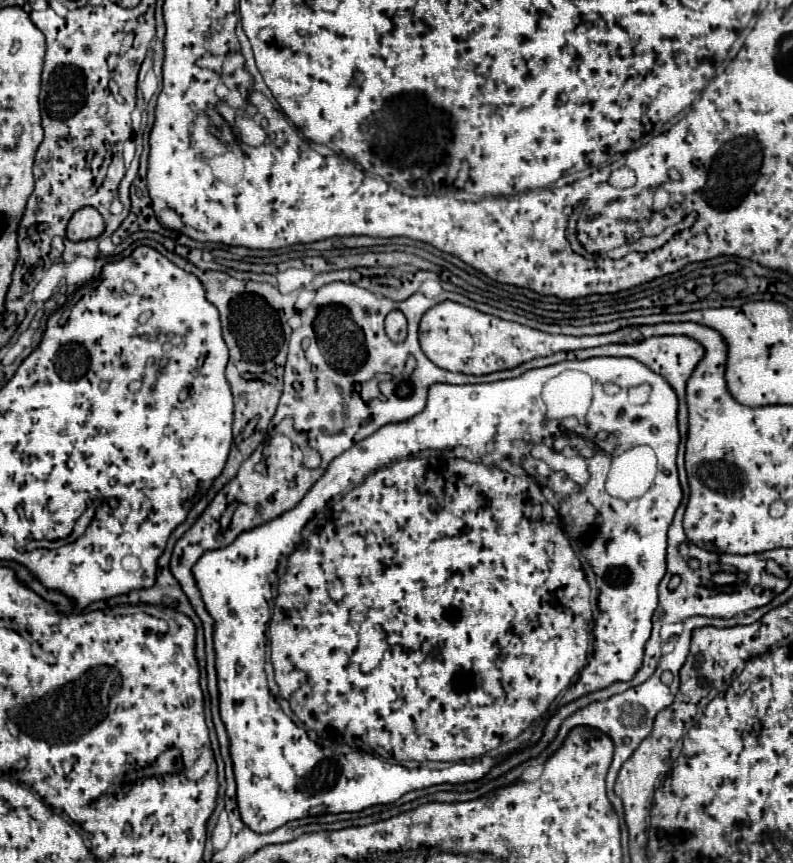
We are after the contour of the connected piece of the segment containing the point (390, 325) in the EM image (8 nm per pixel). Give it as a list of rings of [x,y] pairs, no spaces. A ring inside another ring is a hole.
[[[393,310],[393,312],[387,314],[385,332],[387,332],[389,340],[395,342],[395,344],[399,344],[399,342],[403,342],[407,338],[407,320],[399,310]]]

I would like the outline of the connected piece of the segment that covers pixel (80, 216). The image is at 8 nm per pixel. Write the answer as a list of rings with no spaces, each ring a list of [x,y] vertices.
[[[87,206],[87,208],[77,210],[71,216],[69,226],[67,226],[67,238],[73,242],[99,238],[103,234],[103,230],[105,230],[105,224],[103,224],[101,214],[95,208]]]

